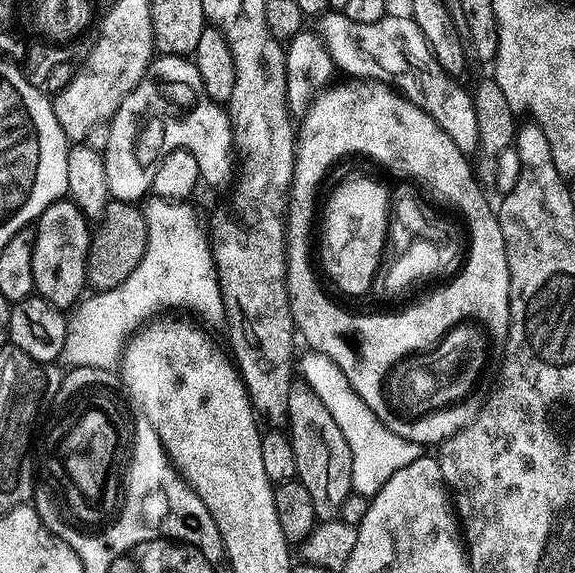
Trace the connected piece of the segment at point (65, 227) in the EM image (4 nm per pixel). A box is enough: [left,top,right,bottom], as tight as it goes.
[33,198,91,310]

